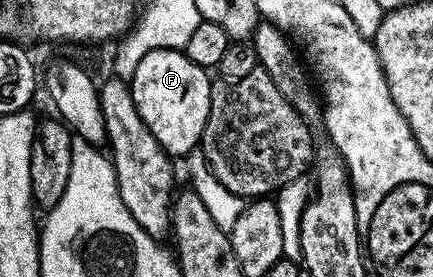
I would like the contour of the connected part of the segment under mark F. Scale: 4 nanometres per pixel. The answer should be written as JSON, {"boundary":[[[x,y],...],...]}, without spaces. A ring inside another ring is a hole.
{"boundary":[[[171,47],[170,49],[154,49],[138,61],[138,69],[134,69],[130,80],[134,105],[138,109],[138,117],[154,133],[158,145],[167,151],[169,156],[188,155],[200,146],[200,138],[206,129],[206,117],[210,117],[210,97],[212,96],[213,80],[208,79],[209,72],[203,67],[194,65],[190,57],[186,57],[183,50]]]}

